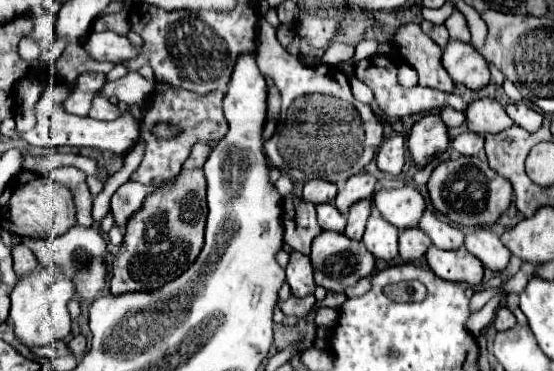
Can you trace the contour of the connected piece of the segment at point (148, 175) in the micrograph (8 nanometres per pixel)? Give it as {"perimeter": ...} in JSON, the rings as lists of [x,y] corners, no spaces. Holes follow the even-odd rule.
{"perimeter":[[[159,83],[153,93],[145,99],[143,103],[143,123],[141,123],[141,143],[145,147],[143,161],[137,167],[137,171],[131,175],[131,181],[143,183],[157,187],[167,179],[173,179],[179,175],[185,159],[191,153],[191,147],[195,143],[209,143],[209,141],[219,141],[227,133],[227,121],[221,109],[223,93],[221,91],[211,91],[207,95],[197,95],[193,91],[185,91],[179,87],[163,85]],[[155,123],[167,123],[173,129],[177,129],[175,137],[161,139],[153,135]]]}

